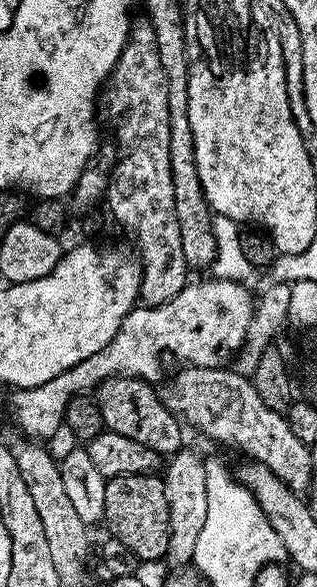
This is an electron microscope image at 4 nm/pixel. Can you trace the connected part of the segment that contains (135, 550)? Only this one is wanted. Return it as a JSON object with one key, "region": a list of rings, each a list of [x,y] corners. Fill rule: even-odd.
{"region":[[[160,474],[128,475],[115,477],[105,484],[105,518],[104,526],[109,526],[108,534],[112,538],[123,541],[127,549],[131,549],[133,559],[165,559],[165,550],[169,544],[169,514],[167,513],[167,493],[165,481]]]}

